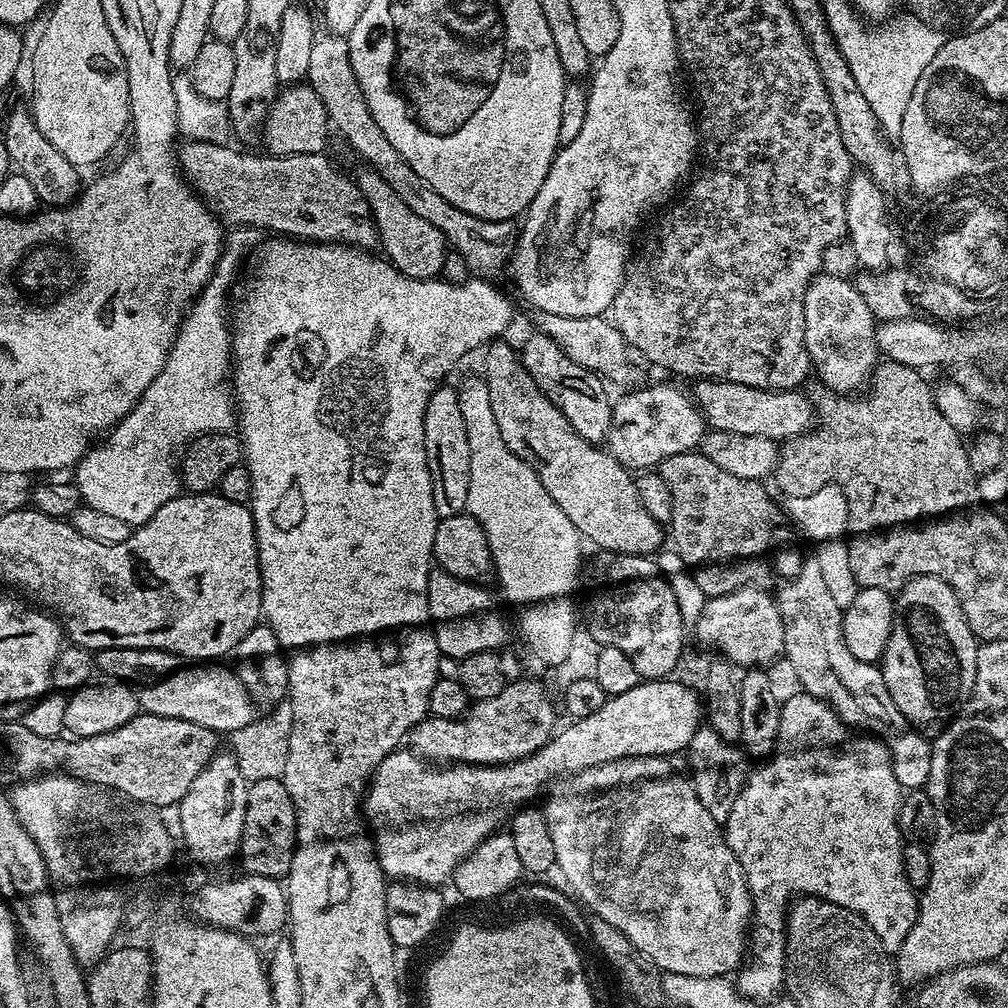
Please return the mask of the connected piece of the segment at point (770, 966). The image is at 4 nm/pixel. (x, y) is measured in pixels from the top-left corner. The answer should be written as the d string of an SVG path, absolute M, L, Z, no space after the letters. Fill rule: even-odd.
M803 690L797 691L797 693L797 696L790 697L788 701L785 699L780 706L780 729L778 730L778 738L776 739L778 751L771 758L765 759L761 763L764 765L757 772L756 769L749 771L727 820L723 821L722 824L724 841L730 846L734 858L738 858L745 876L748 877L748 893L752 895L752 919L750 921L750 956L751 960L753 956L752 965L750 965L750 960L747 966L741 967L738 975L735 977L734 983L736 989L743 996L747 996L749 1000L757 1002L763 1002L763 1000L768 999L771 1001L785 991L784 925L786 923L786 913L793 898L821 896L824 900L834 902L851 912L856 912L874 930L874 934L878 934L882 946L889 954L899 952L902 942L906 942L906 934L910 934L910 930L916 921L918 892L917 889L910 886L910 882L906 878L904 867L902 866L902 854L904 853L904 845L906 843L905 837L898 826L902 789L898 778L894 778L891 752L884 747L883 740L873 738L868 734L857 734L853 731L826 701L809 696ZM840 748L860 748L860 756L856 752L843 752Z

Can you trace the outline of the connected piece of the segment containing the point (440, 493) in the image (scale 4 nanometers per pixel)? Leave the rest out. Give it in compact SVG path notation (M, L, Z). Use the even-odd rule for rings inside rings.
M438 386L432 392L424 415L424 445L430 470L430 482L434 486L434 510L437 517L461 515L466 509L466 494L470 494L470 438L466 418L462 418L460 394L455 387Z

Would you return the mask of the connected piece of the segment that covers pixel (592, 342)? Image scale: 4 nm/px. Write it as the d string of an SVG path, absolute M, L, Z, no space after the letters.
M536 312L534 318L540 327L537 329L543 335L554 338L554 342L562 346L562 354L566 354L566 358L571 358L572 361L578 362L578 366L595 372L609 385L617 384L618 387L624 388L620 390L632 390L641 383L640 368L632 361L633 353L625 342L624 335L617 330L611 319L604 316L583 316L567 320L565 316L545 312Z

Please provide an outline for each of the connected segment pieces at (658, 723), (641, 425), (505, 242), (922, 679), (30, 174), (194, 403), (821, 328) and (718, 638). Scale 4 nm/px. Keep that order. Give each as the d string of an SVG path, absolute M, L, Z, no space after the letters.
M665 678L662 680L644 680L636 684L634 690L626 690L626 694L618 694L605 699L604 705L598 710L594 710L594 714L586 714L586 718L581 720L573 719L569 728L561 727L559 731L553 735L551 740L547 740L539 750L534 754L530 754L522 760L516 760L513 764L449 764L447 766L433 766L429 761L423 760L411 750L397 750L389 754L382 763L376 768L376 774L372 777L367 789L366 795L362 800L362 808L366 813L366 823L370 829L370 835L374 841L374 851L376 853L376 861L380 863L380 868L384 872L385 877L391 878L396 882L411 882L413 884L422 884L425 886L444 886L444 884L453 879L456 875L456 868L461 861L465 859L481 843L488 839L501 827L500 824L509 819L513 810L519 809L521 806L527 805L540 792L543 784L551 785L553 782L559 781L561 778L567 778L576 775L576 773L584 770L590 770L591 767L602 766L603 763L612 763L615 760L634 759L638 756L658 756L672 758L675 752L683 753L687 749L688 744L694 738L695 734L706 720L706 708L700 705L702 696L699 691L696 692L692 688L687 688L684 684L679 684L676 678Z
M656 384L653 388L637 387L612 405L612 421L606 441L607 451L629 470L652 470L674 454L700 447L706 421L695 399L672 384Z
M331 34L317 35L313 42L313 50L310 55L310 66L307 74L307 83L322 98L322 106L326 106L328 123L333 129L340 131L341 136L349 146L365 160L367 167L376 172L382 178L386 178L386 186L414 210L414 214L426 218L430 226L434 226L444 235L445 241L450 245L451 251L462 254L466 258L466 266L469 273L480 278L495 277L495 272L505 271L506 265L512 259L512 253L516 250L516 238L518 228L511 220L487 220L478 218L474 214L466 214L466 210L458 210L450 202L438 194L414 170L410 170L410 162L394 150L394 146L378 122L374 122L374 114L370 114L370 106L366 106L366 98L362 94L362 88L358 86L358 78L354 74L354 66L350 66L350 54L348 42L343 36Z
M937 576L914 577L899 589L894 603L896 617L878 667L886 682L886 690L890 690L890 698L894 698L894 706L902 710L902 714L913 726L929 730L928 728L934 727L935 724L943 725L951 720L970 698L976 681L978 641L966 622L966 614L954 590L949 584L942 582L942 578Z
M31 107L9 110L8 117L4 120L2 143L6 146L15 171L25 176L30 181L30 186L34 186L34 194L38 194L41 205L63 208L79 197L82 191L81 173L73 164L66 162L66 157L42 135L42 130L38 130Z
M236 226L231 229L232 232L227 233L226 243L223 245L220 253L220 261L216 264L216 271L213 272L212 277L209 278L208 284L204 287L203 292L193 301L190 311L185 315L183 324L180 325L180 333L177 334L176 340L172 344L172 349L168 352L166 362L162 366L162 370L158 374L158 378L154 378L154 382L150 382L150 386L146 386L146 390L142 394L142 398L134 406L134 410L125 419L120 421L119 425L107 433L99 442L93 443L89 447L88 452L80 460L74 469L74 483L77 490L80 492L80 499L85 505L94 510L98 510L102 514L110 514L114 518L120 519L122 522L139 526L145 524L150 518L154 518L154 514L158 514L158 510L162 510L162 506L166 506L166 502L170 502L175 496L181 495L182 492L182 468L178 463L178 457L181 455L182 449L191 444L197 436L215 436L217 434L228 434L237 427L238 413L234 407L233 397L230 395L229 389L226 387L226 381L230 376L230 369L232 366L232 330L230 327L230 296L228 300L228 287L232 283L235 285L236 271L240 268L240 259L247 254L251 253L253 249L261 243L262 232L259 228L246 228L243 226Z
M821 274L808 284L804 295L806 350L815 375L820 375L831 393L856 394L863 384L865 387L869 383L878 363L877 323L851 279Z
M745 586L730 594L714 596L704 601L702 614L694 621L696 636L708 648L717 648L719 655L733 666L747 670L757 666L768 666L771 660L780 660L784 651L784 627L780 617L780 607L771 595L767 596L757 586Z

